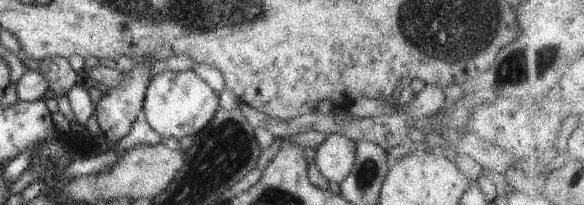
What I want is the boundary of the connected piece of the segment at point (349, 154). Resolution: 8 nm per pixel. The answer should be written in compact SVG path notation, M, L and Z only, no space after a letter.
M330 134L317 148L316 167L330 183L344 181L356 159L356 143L342 134Z

